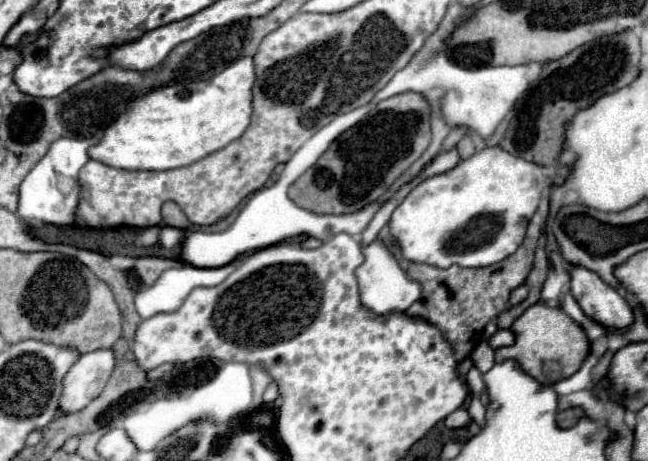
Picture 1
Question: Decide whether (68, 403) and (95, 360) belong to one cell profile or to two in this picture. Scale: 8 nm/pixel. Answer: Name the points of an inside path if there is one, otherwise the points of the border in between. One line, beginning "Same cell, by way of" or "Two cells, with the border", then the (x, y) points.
Same cell, by way of (80, 381)

